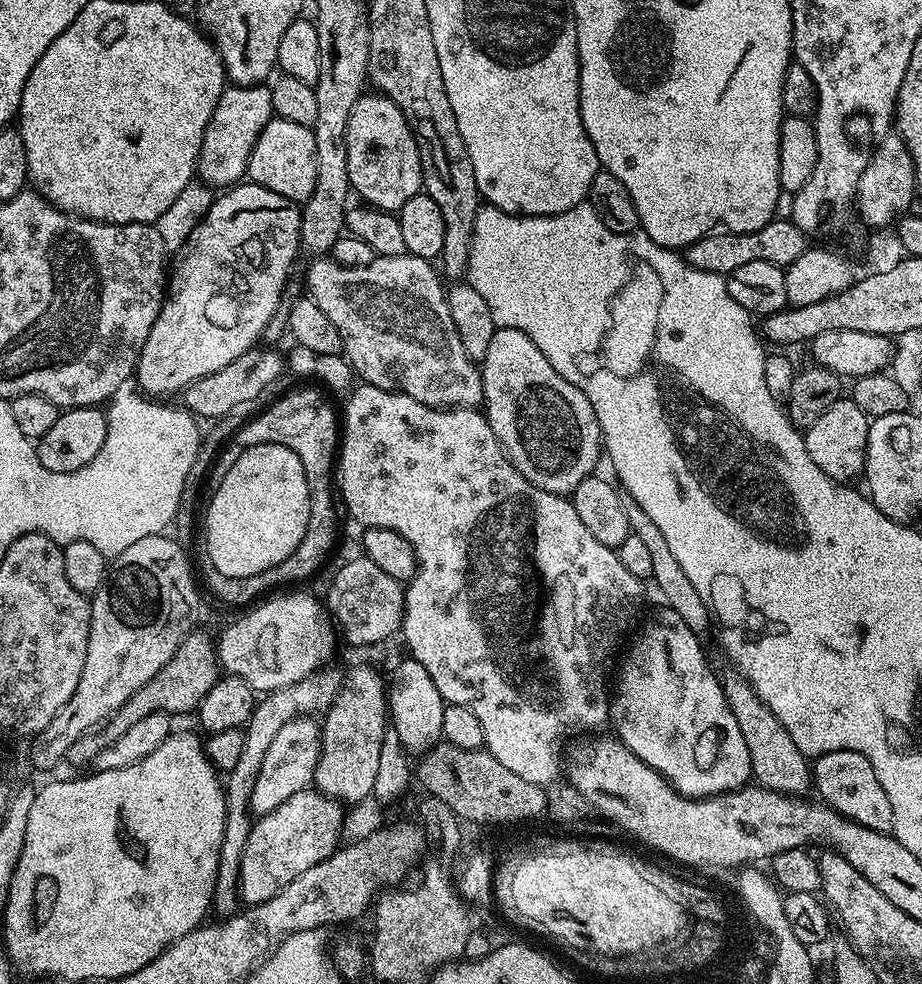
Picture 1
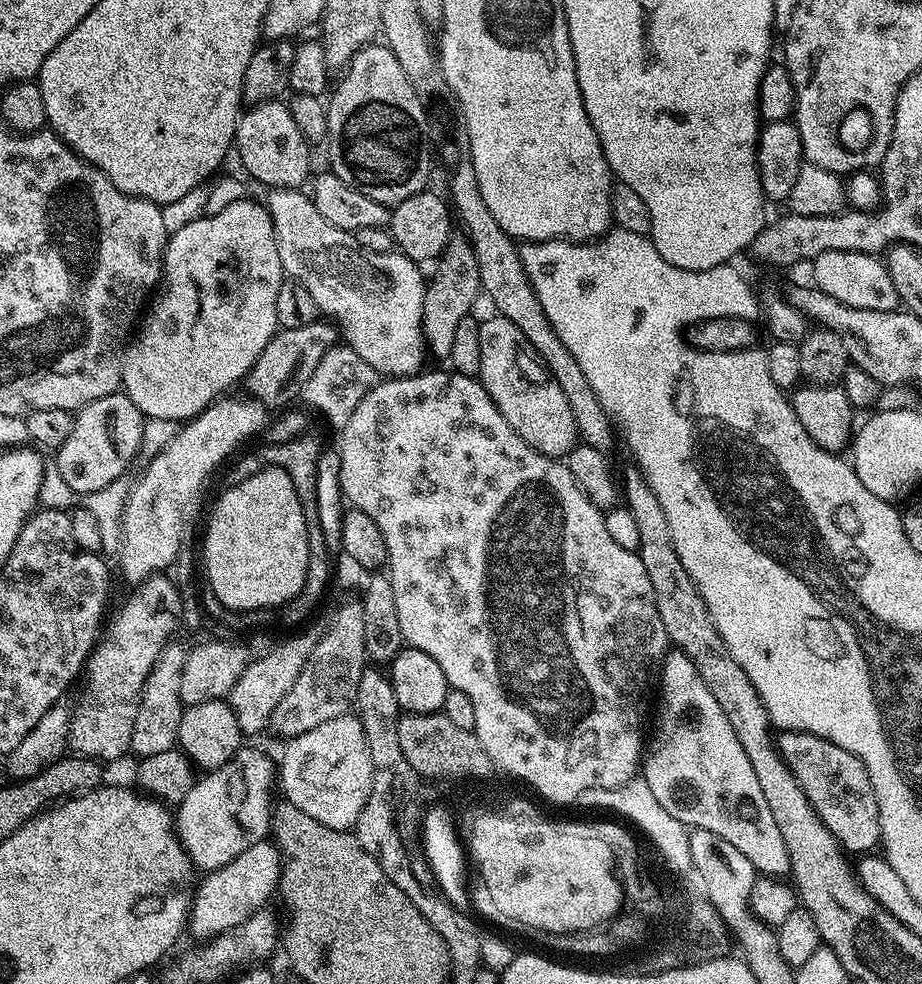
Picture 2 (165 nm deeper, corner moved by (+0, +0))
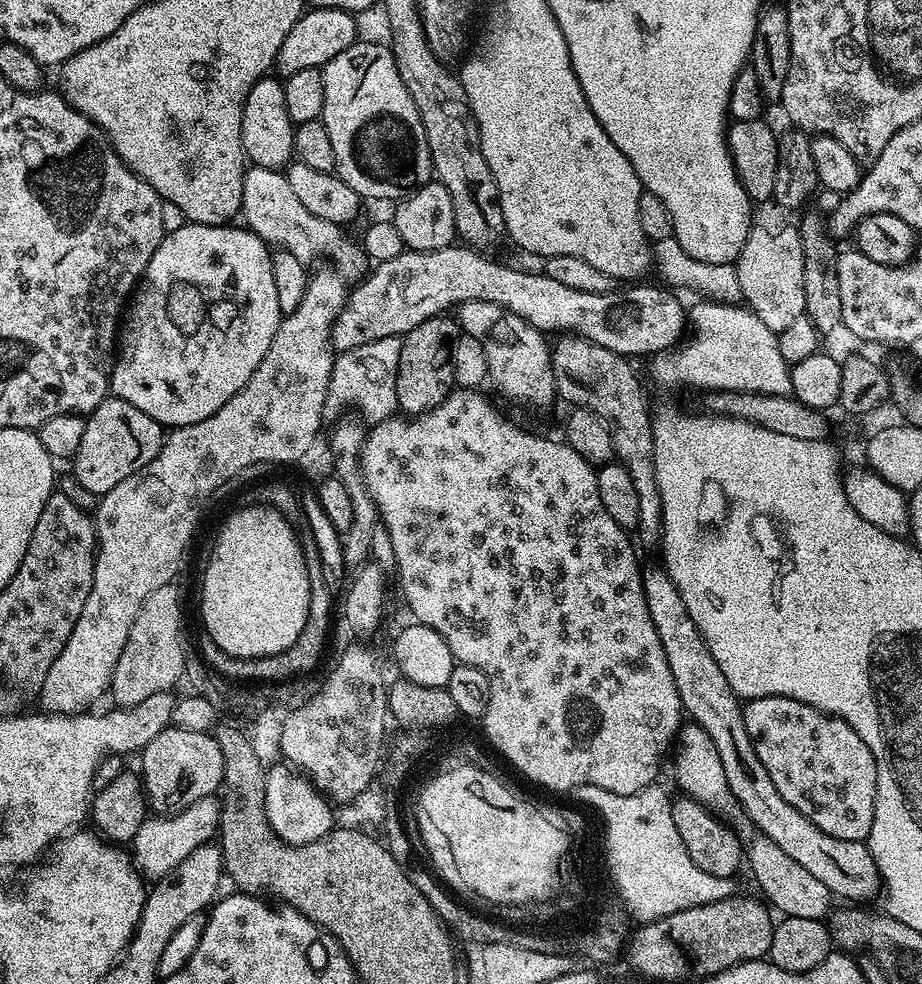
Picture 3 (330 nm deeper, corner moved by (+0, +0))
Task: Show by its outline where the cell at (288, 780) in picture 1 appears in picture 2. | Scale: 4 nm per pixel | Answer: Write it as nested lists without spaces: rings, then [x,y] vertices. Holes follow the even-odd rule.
[[[248,746],[241,747],[240,751],[232,757],[230,762],[226,762],[220,768],[211,769],[207,774],[201,775],[194,787],[186,794],[186,798],[178,805],[174,812],[174,831],[180,837],[180,844],[188,851],[188,857],[191,858],[193,865],[197,869],[201,868],[201,873],[207,874],[218,870],[222,866],[226,866],[234,858],[238,858],[238,854],[242,854],[242,850],[246,850],[250,846],[254,846],[259,840],[265,839],[269,835],[272,827],[272,809],[274,807],[274,799],[272,800],[272,788],[274,792],[274,781],[277,779],[278,772],[274,767],[274,760],[268,756],[263,756],[260,752]]]

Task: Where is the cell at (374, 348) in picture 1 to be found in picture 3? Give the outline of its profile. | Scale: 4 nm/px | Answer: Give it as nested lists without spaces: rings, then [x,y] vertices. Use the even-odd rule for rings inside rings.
[[[249,167],[243,173],[242,187],[240,189],[240,202],[242,205],[243,223],[254,233],[264,239],[265,244],[273,249],[285,248],[294,258],[298,258],[306,266],[311,265],[311,260],[316,260],[319,256],[329,256],[335,267],[342,273],[345,281],[356,282],[369,271],[370,261],[364,254],[364,249],[359,243],[344,237],[345,229],[334,222],[326,222],[326,218],[318,218],[315,214],[310,214],[306,206],[302,206],[301,200],[294,195],[294,190],[290,190],[290,182],[283,171],[275,168]]]

